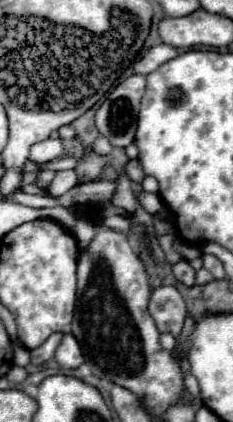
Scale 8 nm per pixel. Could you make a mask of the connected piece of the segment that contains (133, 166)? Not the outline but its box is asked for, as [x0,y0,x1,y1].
[124,159,144,181]

